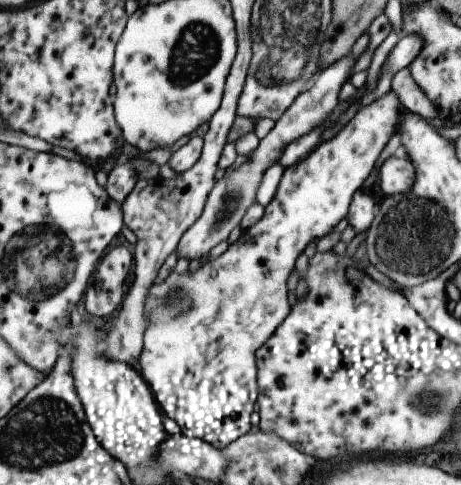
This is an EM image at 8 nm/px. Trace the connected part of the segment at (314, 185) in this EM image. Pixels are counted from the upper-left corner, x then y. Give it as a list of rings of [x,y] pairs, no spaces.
[[[390,91],[383,97],[376,99],[366,107],[360,107],[356,114],[348,121],[330,140],[322,140],[321,143],[301,162],[294,166],[283,169],[283,173],[275,190],[272,200],[264,207],[264,215],[260,220],[256,221],[252,227],[242,229],[238,239],[234,243],[228,245],[228,249],[224,251],[216,259],[204,259],[201,265],[194,273],[170,273],[170,277],[160,283],[154,285],[147,294],[144,303],[146,313],[147,327],[144,329],[141,352],[134,364],[138,370],[139,376],[146,383],[149,391],[153,395],[155,403],[159,406],[160,411],[166,418],[172,419],[179,428],[181,434],[188,438],[197,438],[208,443],[216,450],[222,450],[236,439],[244,436],[251,427],[249,416],[256,411],[255,400],[257,397],[256,382],[256,365],[255,353],[270,338],[270,335],[278,328],[278,325],[284,321],[289,313],[289,305],[287,299],[286,281],[291,271],[295,269],[294,264],[299,255],[304,252],[305,247],[309,243],[316,243],[322,237],[331,232],[332,228],[347,215],[347,210],[352,195],[363,185],[363,182],[370,176],[374,163],[378,159],[378,155],[384,149],[391,136],[396,133],[398,121],[400,119],[402,107],[396,98],[396,95]]]

